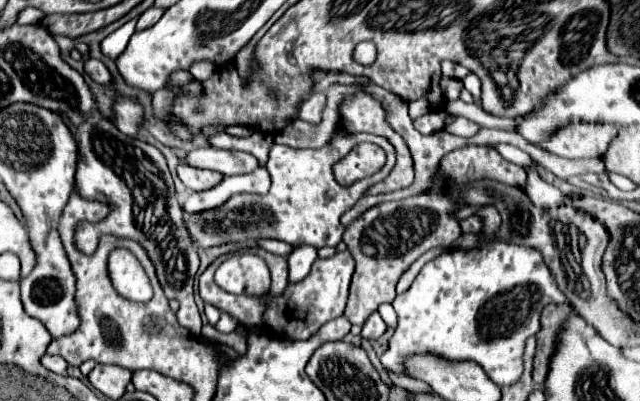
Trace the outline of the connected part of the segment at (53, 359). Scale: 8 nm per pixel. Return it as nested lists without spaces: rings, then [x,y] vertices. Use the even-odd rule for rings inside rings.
[[[43,355],[41,365],[43,365],[45,369],[57,373],[57,375],[63,375],[63,373],[67,371],[67,363],[65,363],[59,355]]]

